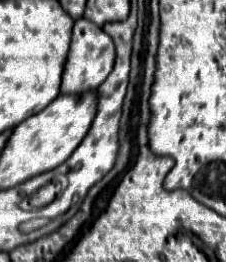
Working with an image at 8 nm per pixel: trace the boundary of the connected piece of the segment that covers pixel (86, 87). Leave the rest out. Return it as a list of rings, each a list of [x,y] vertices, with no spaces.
[[[79,18],[79,22],[73,24],[73,32],[71,32],[71,46],[69,46],[65,70],[61,76],[61,88],[59,88],[61,94],[83,94],[83,92],[97,90],[113,70],[113,64],[115,64],[113,40],[93,22]]]

